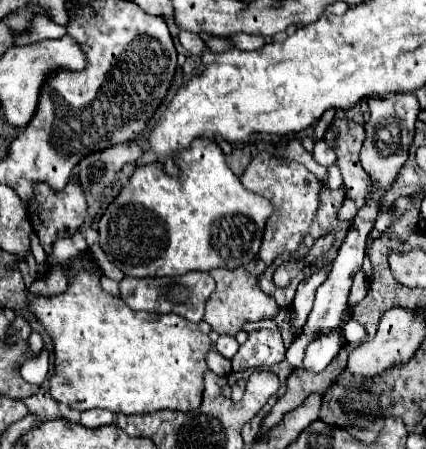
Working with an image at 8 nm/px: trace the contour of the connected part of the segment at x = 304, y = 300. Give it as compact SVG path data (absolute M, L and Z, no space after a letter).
M323 265L317 271L313 271L313 275L305 277L299 283L297 293L295 293L295 299L293 299L293 319L291 319L291 333L293 335L297 335L301 331L301 327L305 325L307 315L311 313L311 307L313 307L315 291L327 279L329 271L331 271L331 265Z

